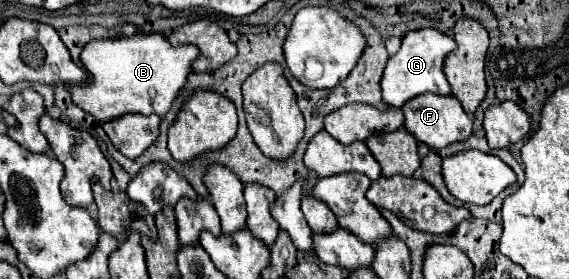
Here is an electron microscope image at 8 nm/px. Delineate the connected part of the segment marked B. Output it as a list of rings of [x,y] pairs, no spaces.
[[[134,34],[130,38],[90,42],[82,50],[80,60],[92,74],[92,82],[82,88],[70,86],[72,100],[102,124],[126,114],[156,114],[164,118],[186,86],[198,54],[194,44],[170,46],[162,34]]]

